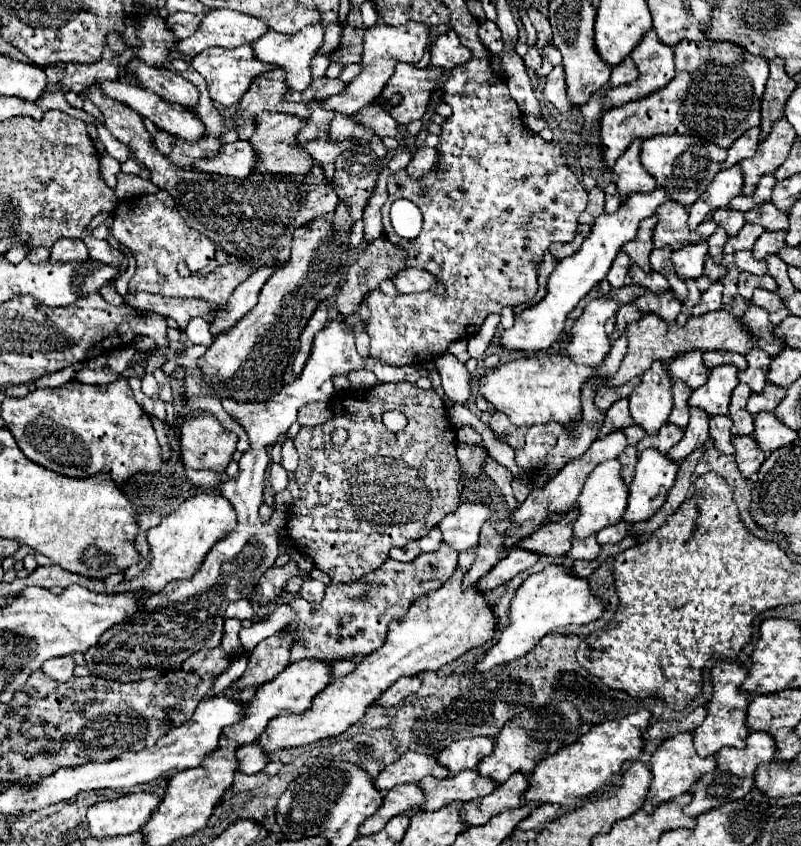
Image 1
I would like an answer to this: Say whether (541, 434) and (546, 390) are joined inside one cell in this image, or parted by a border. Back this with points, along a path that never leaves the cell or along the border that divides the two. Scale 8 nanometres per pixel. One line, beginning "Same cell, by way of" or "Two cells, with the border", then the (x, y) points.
Two cells, with the border (496, 412), (505, 413), (508, 419), (518, 427), (522, 425), (545, 425), (553, 422), (571, 427), (580, 420), (581, 390), (583, 384), (586, 383)

